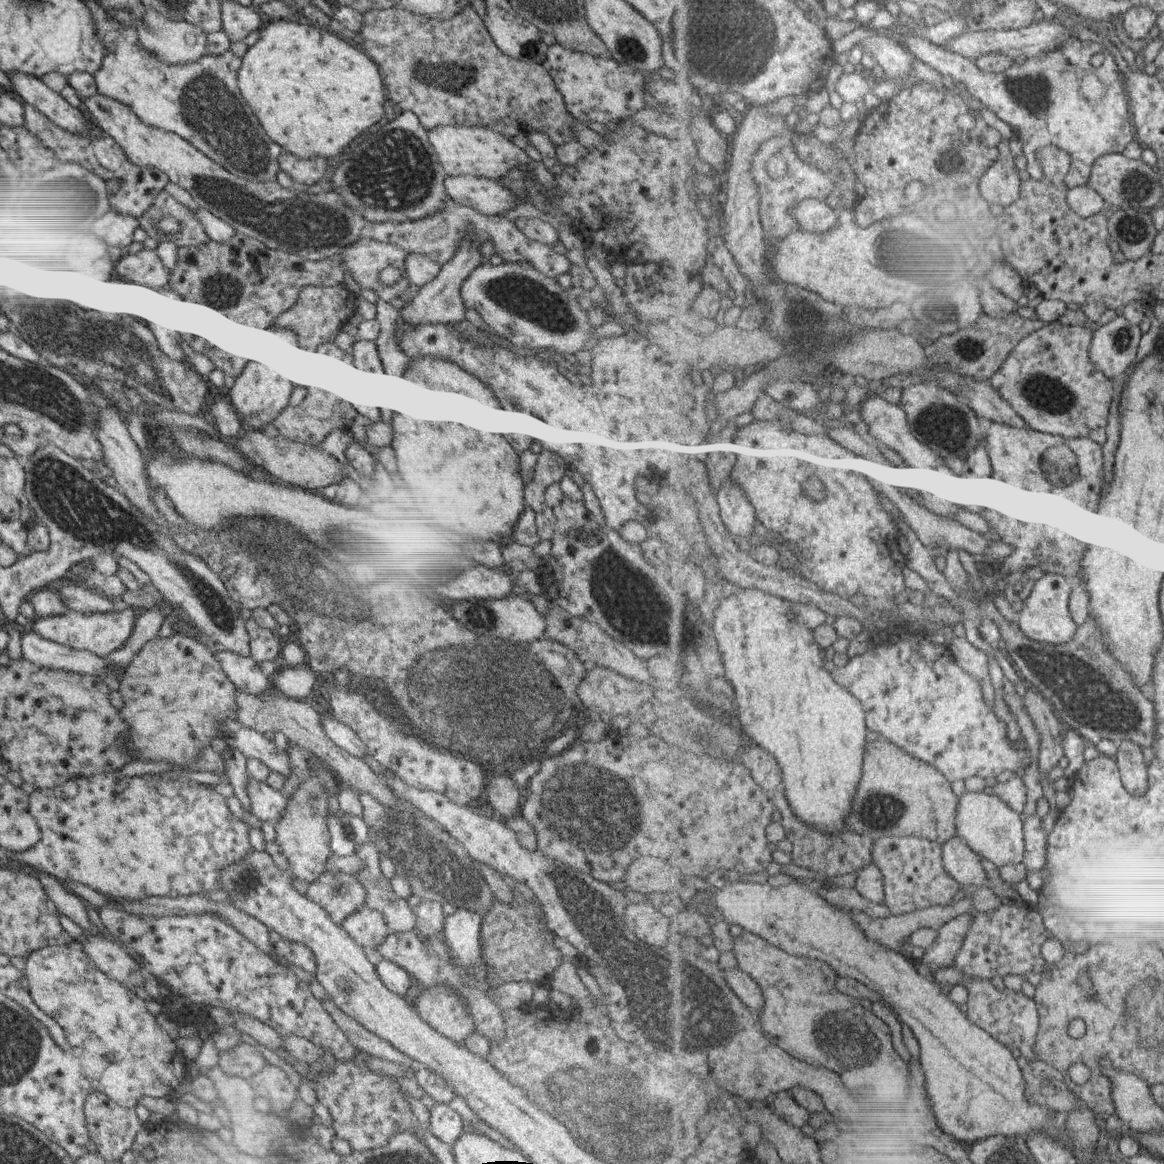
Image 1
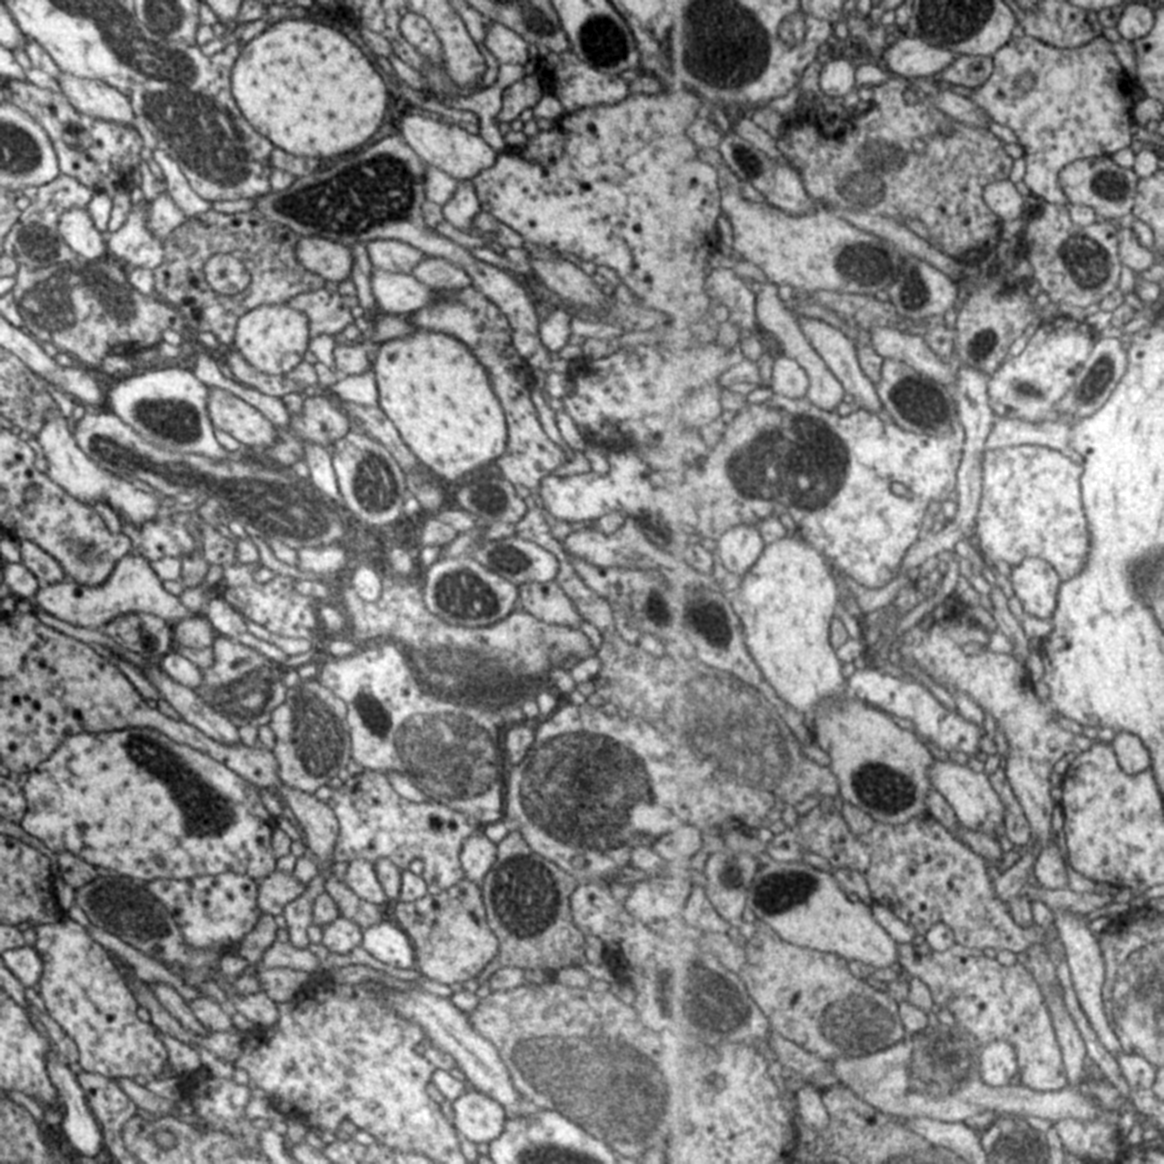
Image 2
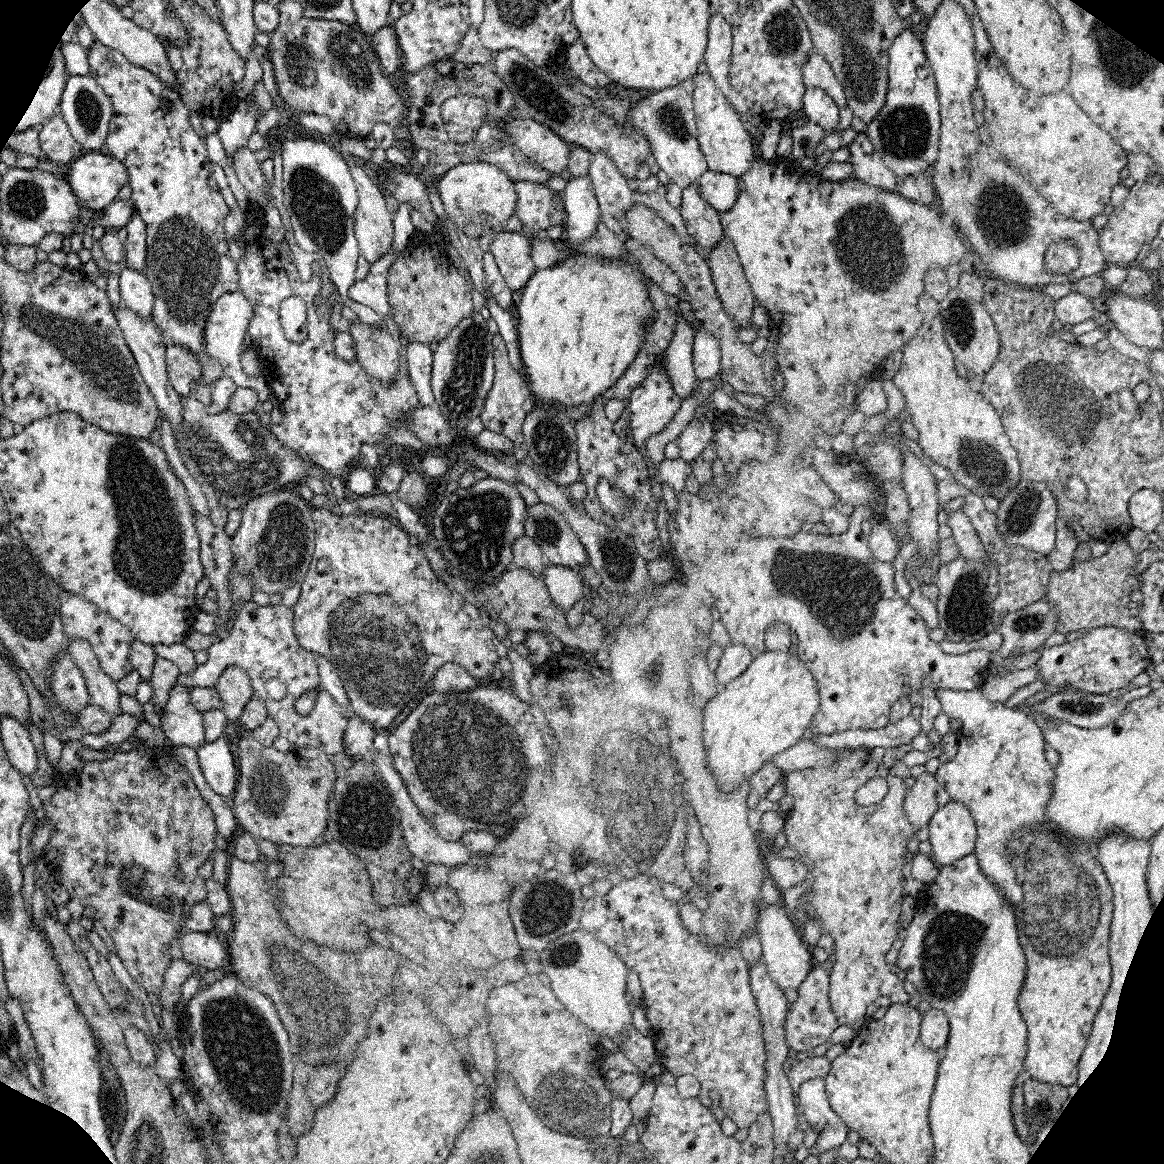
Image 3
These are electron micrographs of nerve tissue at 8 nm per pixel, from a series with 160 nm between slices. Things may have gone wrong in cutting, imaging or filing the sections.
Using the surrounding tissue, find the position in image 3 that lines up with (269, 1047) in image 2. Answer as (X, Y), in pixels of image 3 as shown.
(60, 787)

